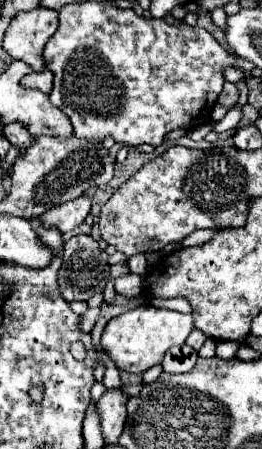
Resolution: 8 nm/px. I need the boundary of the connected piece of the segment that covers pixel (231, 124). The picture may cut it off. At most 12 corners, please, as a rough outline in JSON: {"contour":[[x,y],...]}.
{"contour":[[234,107],[220,121],[208,121],[212,131],[236,129],[242,121],[240,107]]}

